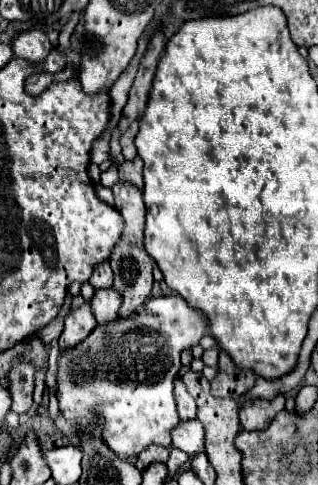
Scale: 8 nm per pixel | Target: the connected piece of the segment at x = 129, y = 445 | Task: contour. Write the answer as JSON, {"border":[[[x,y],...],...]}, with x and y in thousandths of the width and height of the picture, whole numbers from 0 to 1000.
{"border":[[[503,610],[478,614],[440,635],[440,647],[409,660],[365,660],[340,672],[302,672],[296,685],[252,709],[239,722],[214,722],[182,742],[182,829],[195,854],[220,874],[245,882],[245,874],[270,874],[314,854],[327,866],[327,911],[390,944],[434,940],[459,920],[535,920],[535,882],[566,870],[547,825],[547,779],[566,763],[566,730],[629,709],[629,701],[654,689],[654,656],[597,635],[597,627],[560,610]]]}

